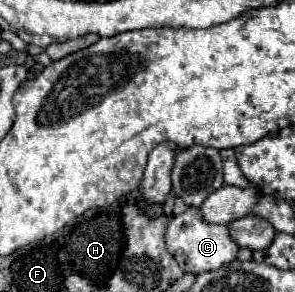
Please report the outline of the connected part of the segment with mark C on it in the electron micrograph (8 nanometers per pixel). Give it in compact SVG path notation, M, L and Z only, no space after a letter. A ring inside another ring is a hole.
M187 208L183 214L179 214L171 220L167 234L165 234L165 242L167 242L169 252L179 262L179 266L185 272L193 272L193 274L217 270L223 264L233 262L239 252L237 242L231 238L229 226L227 224L207 224L195 208Z

